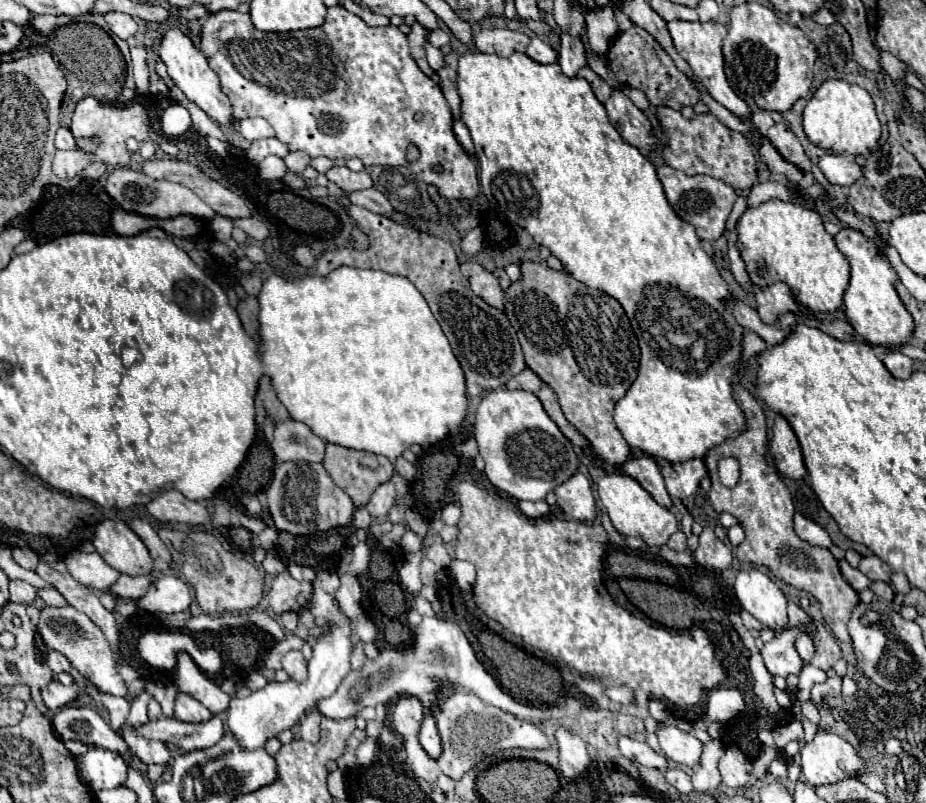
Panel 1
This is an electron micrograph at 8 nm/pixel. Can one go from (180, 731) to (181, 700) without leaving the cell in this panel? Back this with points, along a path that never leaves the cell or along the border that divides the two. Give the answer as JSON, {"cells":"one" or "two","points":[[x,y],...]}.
{"cells":"two","points":[[173,717],[176,720],[180,720],[180,722],[198,723],[209,720],[210,718],[212,718],[213,715]]}

